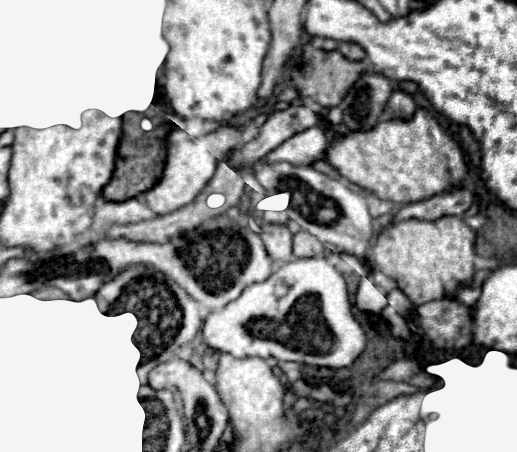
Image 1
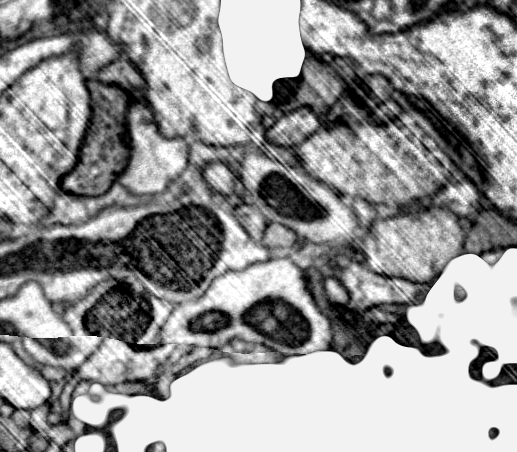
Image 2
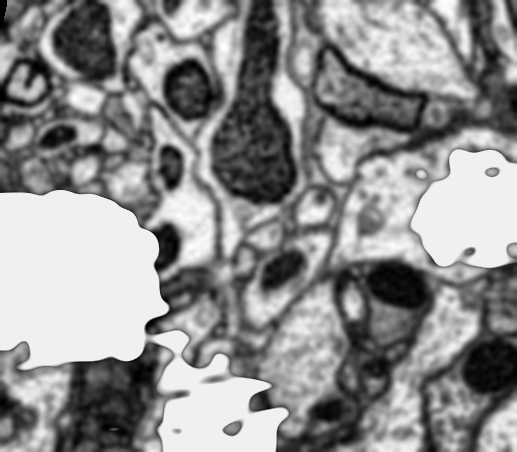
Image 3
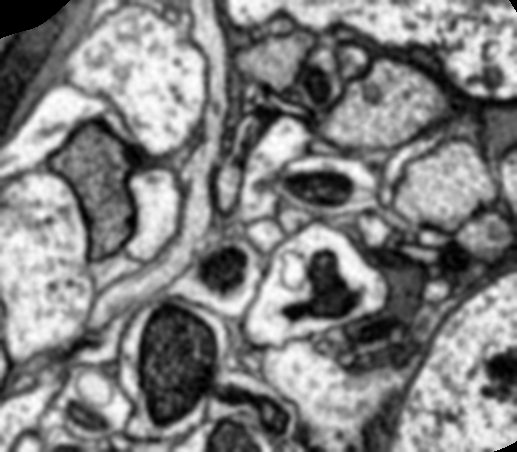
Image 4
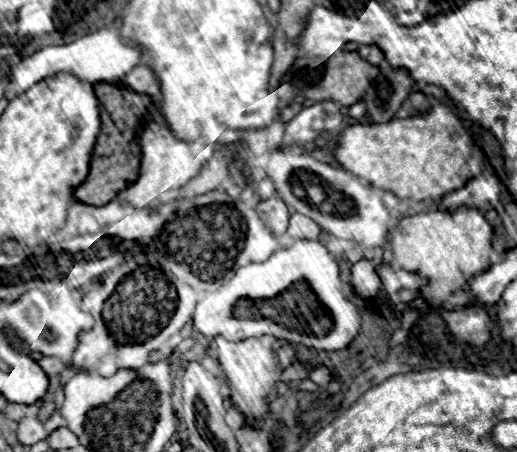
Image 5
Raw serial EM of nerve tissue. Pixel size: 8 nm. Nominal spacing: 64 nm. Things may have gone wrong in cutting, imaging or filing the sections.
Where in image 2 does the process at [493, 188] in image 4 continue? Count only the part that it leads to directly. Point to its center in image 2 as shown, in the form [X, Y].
[418, 247]

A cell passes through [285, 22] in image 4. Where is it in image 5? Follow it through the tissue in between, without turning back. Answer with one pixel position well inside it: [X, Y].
[373, 55]

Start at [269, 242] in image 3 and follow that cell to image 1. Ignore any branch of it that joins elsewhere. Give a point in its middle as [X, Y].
[278, 239]

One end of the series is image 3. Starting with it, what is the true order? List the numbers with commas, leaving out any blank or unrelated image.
3, 2, 5, 1, 4

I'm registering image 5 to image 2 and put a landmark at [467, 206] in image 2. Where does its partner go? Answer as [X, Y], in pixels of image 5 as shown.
[491, 197]

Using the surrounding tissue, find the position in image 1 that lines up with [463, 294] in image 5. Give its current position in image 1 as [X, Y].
[442, 293]

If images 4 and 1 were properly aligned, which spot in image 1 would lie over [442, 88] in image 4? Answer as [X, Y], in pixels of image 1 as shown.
[471, 172]

